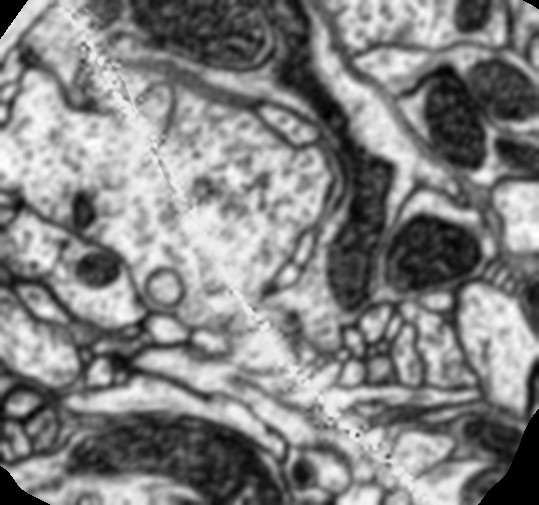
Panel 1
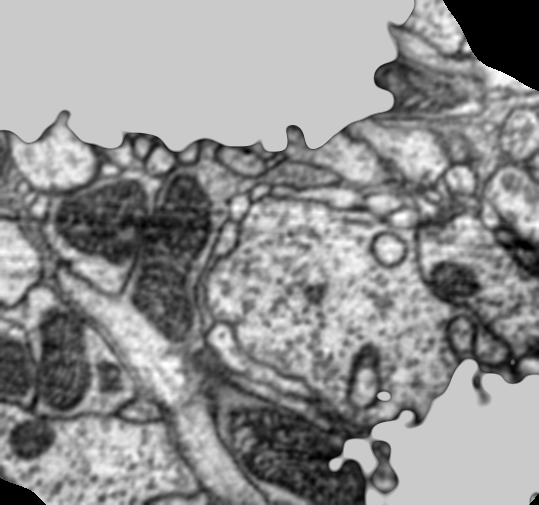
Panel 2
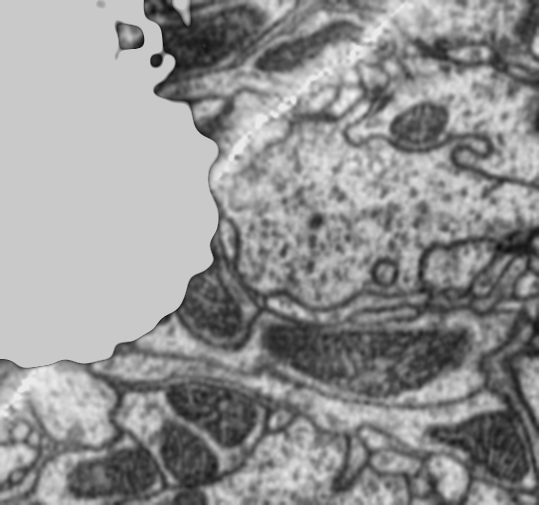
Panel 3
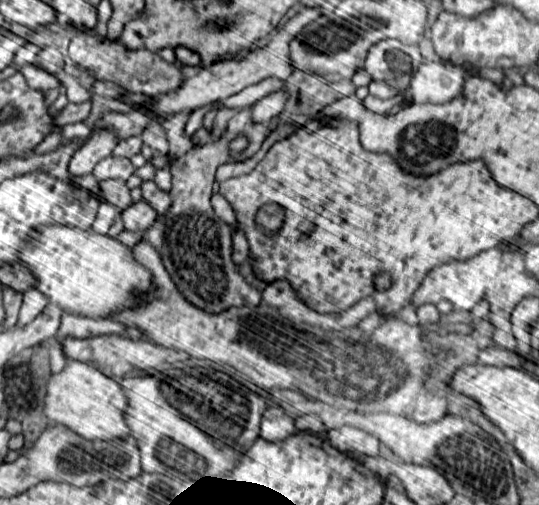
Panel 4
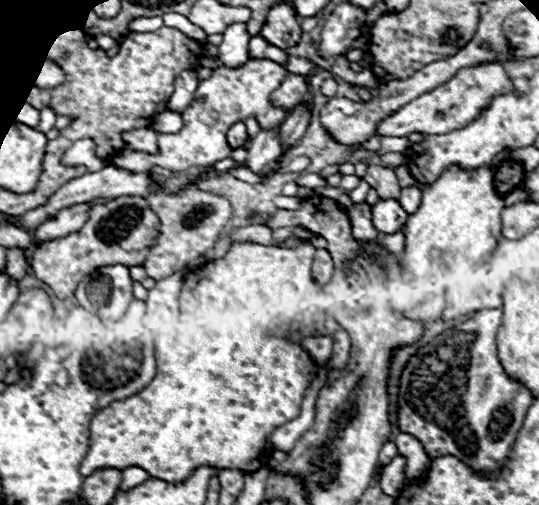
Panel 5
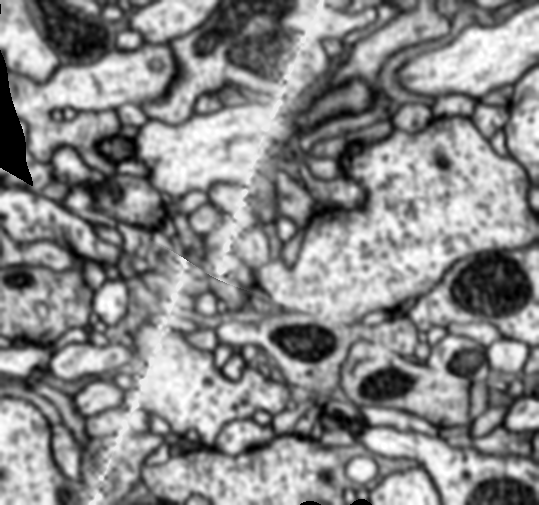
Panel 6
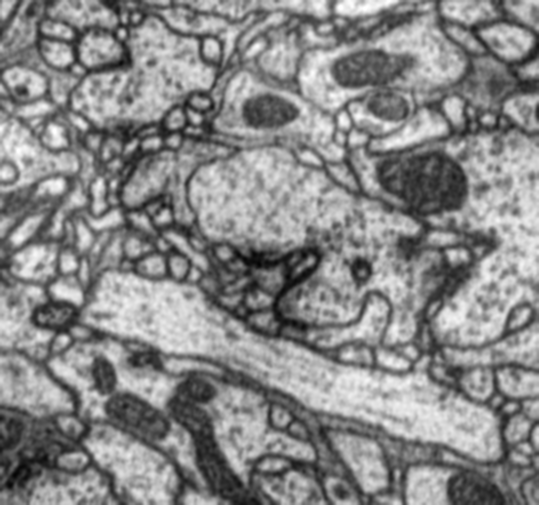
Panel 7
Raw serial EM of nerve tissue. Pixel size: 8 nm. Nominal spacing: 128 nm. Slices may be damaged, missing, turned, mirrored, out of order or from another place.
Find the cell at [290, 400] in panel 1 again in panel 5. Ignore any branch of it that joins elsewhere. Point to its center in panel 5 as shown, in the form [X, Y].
[457, 104]

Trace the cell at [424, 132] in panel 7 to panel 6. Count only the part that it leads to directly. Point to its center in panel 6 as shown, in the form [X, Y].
[484, 333]

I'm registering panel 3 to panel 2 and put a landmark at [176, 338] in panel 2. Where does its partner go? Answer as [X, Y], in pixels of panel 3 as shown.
[245, 341]

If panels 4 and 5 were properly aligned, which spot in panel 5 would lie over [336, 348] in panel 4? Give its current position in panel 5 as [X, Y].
[319, 439]

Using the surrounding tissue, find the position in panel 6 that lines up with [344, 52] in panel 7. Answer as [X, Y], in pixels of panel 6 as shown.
[391, 398]

